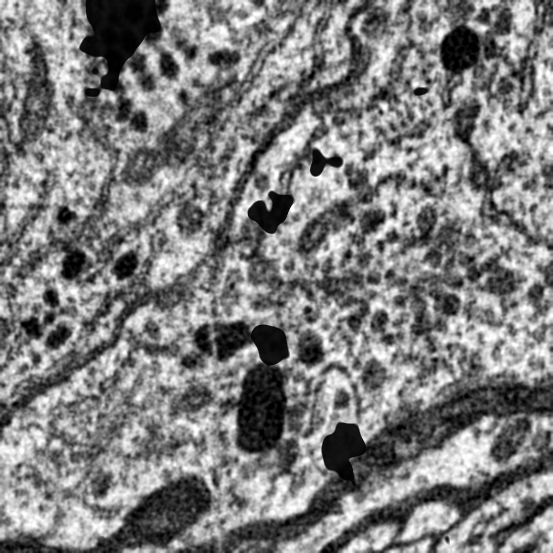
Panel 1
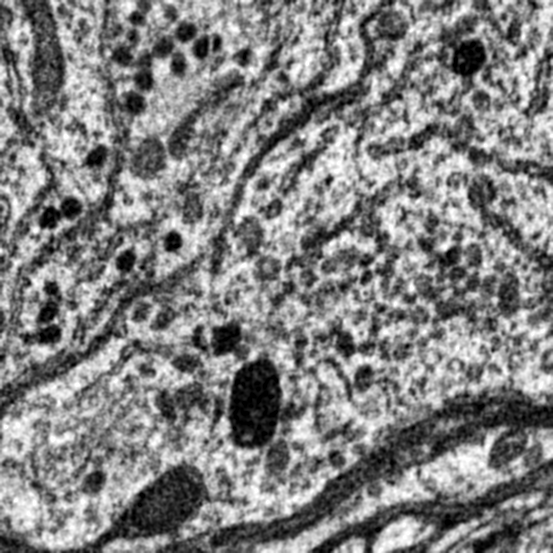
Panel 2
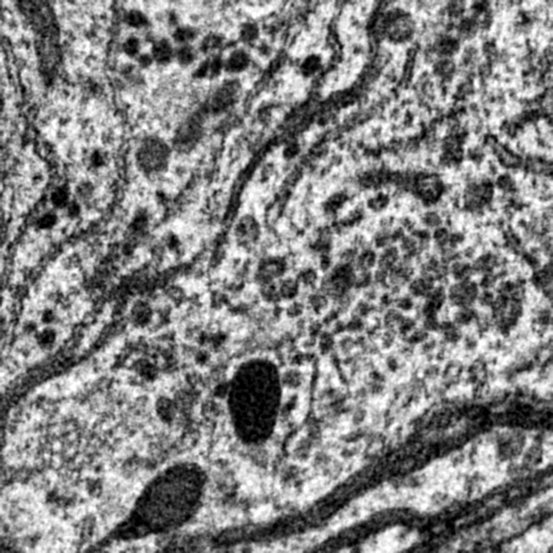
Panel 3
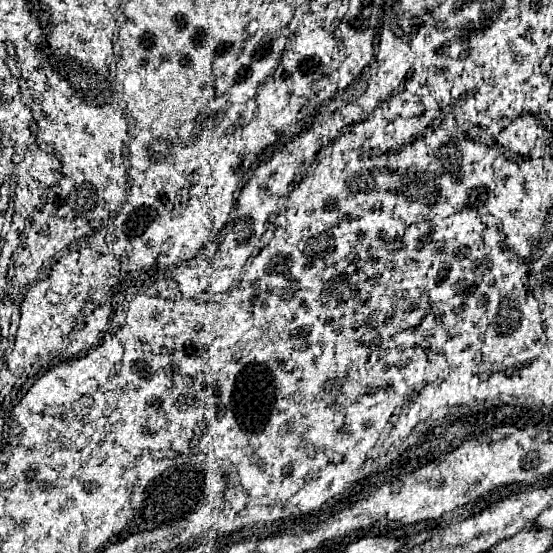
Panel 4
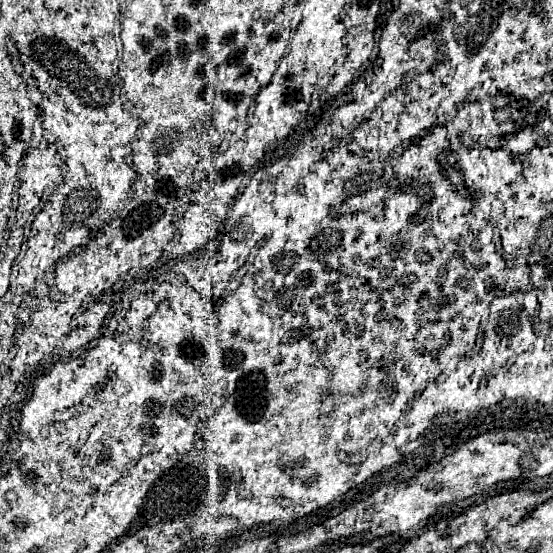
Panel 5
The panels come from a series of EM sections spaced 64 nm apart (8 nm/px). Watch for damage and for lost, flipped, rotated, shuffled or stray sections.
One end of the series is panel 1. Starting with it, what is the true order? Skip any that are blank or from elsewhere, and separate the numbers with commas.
1, 2, 3, 4, 5

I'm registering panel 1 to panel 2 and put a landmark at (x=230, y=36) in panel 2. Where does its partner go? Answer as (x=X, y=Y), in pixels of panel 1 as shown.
(x=220, y=38)

